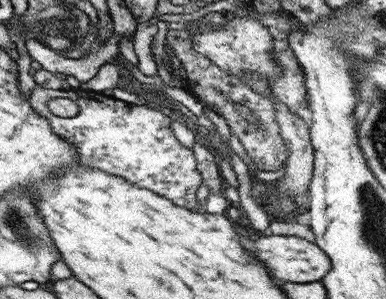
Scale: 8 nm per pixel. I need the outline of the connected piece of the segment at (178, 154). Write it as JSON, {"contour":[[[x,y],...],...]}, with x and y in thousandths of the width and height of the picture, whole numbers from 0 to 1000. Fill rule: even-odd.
{"contour":[[[104,284],[80,304],[75,324],[83,365],[130,405],[135,438],[181,478],[202,512],[212,559],[259,565],[269,579],[321,592],[332,612],[363,632],[389,632],[443,676],[510,709],[518,682],[508,639],[523,585],[508,559],[503,508],[451,458],[440,431],[438,378],[383,355],[347,351],[238,301],[179,298],[168,304],[124,298]],[[135,328],[176,328],[197,341],[205,375],[192,391],[145,391],[119,341]]]}

